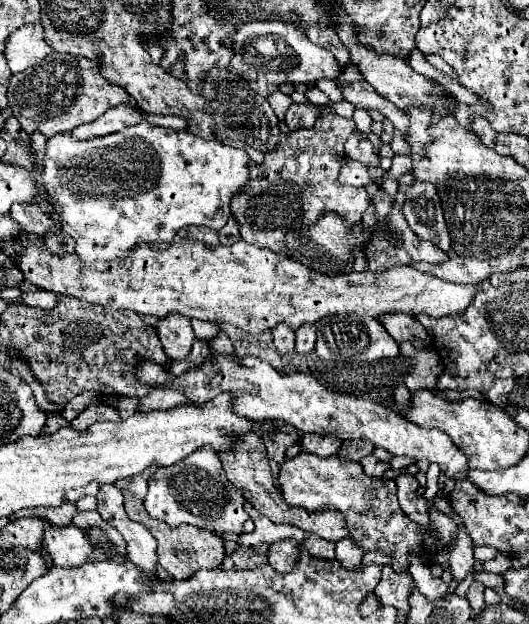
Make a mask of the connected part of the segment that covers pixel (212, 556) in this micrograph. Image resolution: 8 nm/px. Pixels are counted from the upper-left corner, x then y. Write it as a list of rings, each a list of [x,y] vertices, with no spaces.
[[[125,495],[125,511],[127,515],[145,525],[153,537],[157,539],[157,555],[159,555],[159,565],[167,571],[167,575],[171,579],[185,579],[185,577],[193,577],[193,573],[201,571],[201,569],[219,569],[223,565],[223,559],[225,559],[225,541],[213,533],[213,531],[205,531],[205,529],[199,529],[199,527],[193,527],[193,525],[179,525],[177,529],[165,525],[163,521],[157,521],[153,517],[149,517],[149,513],[145,511],[143,507],[143,501],[141,499],[133,499],[129,495]]]

